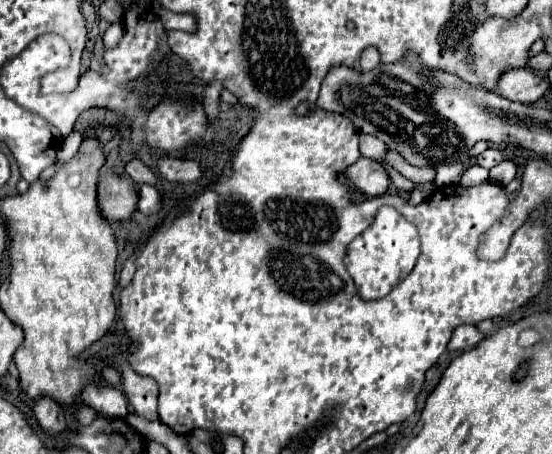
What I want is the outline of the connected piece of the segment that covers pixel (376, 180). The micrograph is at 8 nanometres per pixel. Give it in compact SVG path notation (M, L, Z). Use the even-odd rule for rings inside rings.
M360 157L354 165L350 165L346 169L348 179L356 185L356 189L360 189L362 193L366 193L368 197L380 197L386 193L388 185L390 185L390 177L386 173L386 169L374 161L374 159L366 159Z

